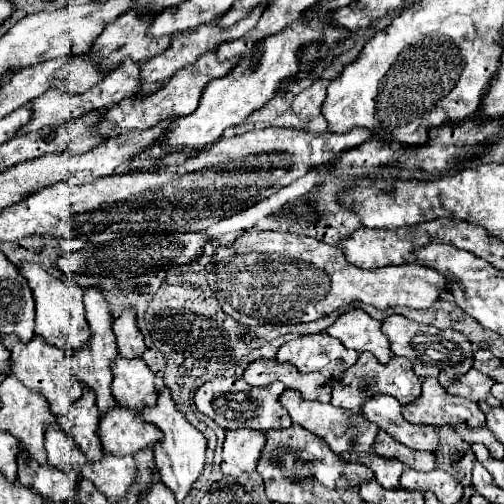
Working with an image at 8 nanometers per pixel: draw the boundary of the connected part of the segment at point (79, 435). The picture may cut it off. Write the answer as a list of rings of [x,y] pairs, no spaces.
[[[84,387],[82,397],[72,405],[68,415],[58,417],[62,429],[78,443],[90,461],[102,459],[102,443],[96,435],[96,425],[100,411],[96,405],[96,395],[90,387]]]

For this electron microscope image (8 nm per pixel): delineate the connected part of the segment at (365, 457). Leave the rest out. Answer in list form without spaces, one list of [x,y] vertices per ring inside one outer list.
[[[374,451],[370,453],[342,453],[342,459],[352,459],[352,455],[356,455],[364,465],[368,465],[374,471],[374,479],[384,487],[384,489],[396,489],[398,487],[398,479],[402,475],[404,465],[398,459],[384,459],[380,455],[376,455]]]

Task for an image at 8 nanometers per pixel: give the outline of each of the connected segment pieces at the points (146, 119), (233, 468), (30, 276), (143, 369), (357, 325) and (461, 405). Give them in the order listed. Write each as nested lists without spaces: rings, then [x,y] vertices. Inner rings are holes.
[[[210,51],[206,55],[202,55],[202,59],[198,59],[196,63],[192,63],[190,67],[182,67],[182,71],[178,71],[172,79],[166,81],[166,85],[162,89],[158,89],[152,95],[146,97],[130,97],[130,99],[122,99],[122,103],[118,103],[118,107],[112,107],[110,111],[106,111],[104,115],[104,123],[100,125],[100,133],[106,133],[108,137],[114,137],[122,131],[132,131],[132,129],[148,129],[154,127],[158,121],[168,119],[168,117],[180,117],[180,115],[190,115],[196,111],[198,107],[198,99],[202,95],[202,89],[206,87],[206,83],[210,83],[212,79],[224,77],[228,75],[232,69],[236,67],[236,63],[226,63],[226,61],[218,61],[216,53]]]
[[[252,429],[226,431],[222,451],[222,473],[238,477],[256,469],[260,451],[264,447],[264,433]]]
[[[20,263],[18,265],[20,275],[26,277],[34,301],[36,301],[36,333],[42,335],[48,343],[66,349],[66,351],[76,351],[78,347],[84,347],[90,329],[84,319],[84,303],[82,303],[82,287],[76,283],[64,283],[62,279],[50,275],[44,271],[40,263]]]
[[[116,357],[110,367],[114,373],[112,395],[120,405],[140,411],[142,407],[156,403],[154,373],[142,357]]]
[[[350,309],[338,315],[326,331],[340,339],[348,349],[356,349],[358,353],[370,351],[380,363],[388,363],[392,357],[390,343],[380,331],[380,321],[372,319],[362,309]]]
[[[434,377],[422,379],[422,393],[416,401],[402,405],[402,417],[410,423],[422,423],[432,427],[458,425],[480,427],[484,425],[484,413],[478,403],[450,395]]]

